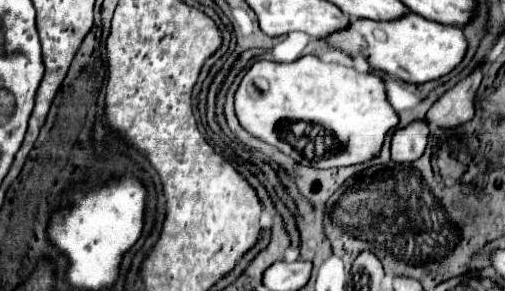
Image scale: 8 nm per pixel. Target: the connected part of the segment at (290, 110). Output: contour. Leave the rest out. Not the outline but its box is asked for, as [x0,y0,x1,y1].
[234,55,398,169]

